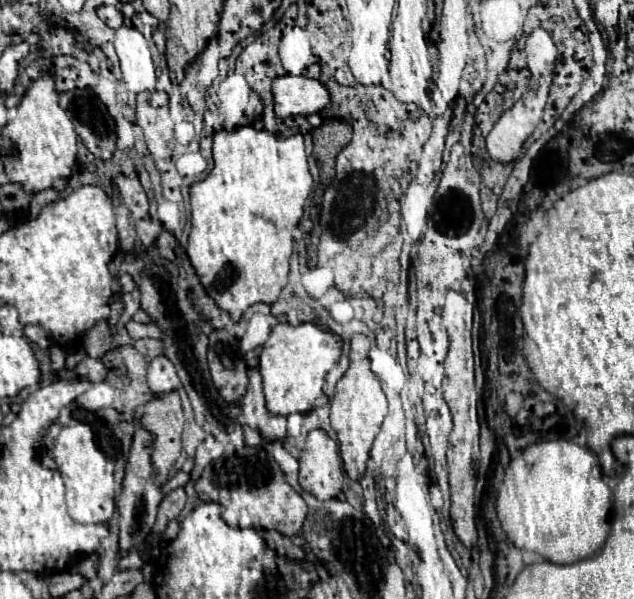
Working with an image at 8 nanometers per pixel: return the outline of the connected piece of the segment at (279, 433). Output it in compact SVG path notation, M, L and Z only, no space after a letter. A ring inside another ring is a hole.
M257 367L248 369L249 386L241 399L245 425L257 429L267 441L283 439L287 435L287 419L267 409L263 393L262 377Z

